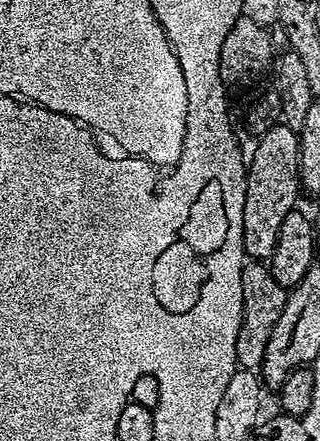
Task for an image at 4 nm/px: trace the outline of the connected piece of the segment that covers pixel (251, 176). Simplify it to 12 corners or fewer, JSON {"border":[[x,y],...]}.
{"border":[[261,131],[246,168],[242,249],[269,260],[299,205],[298,132]]}

